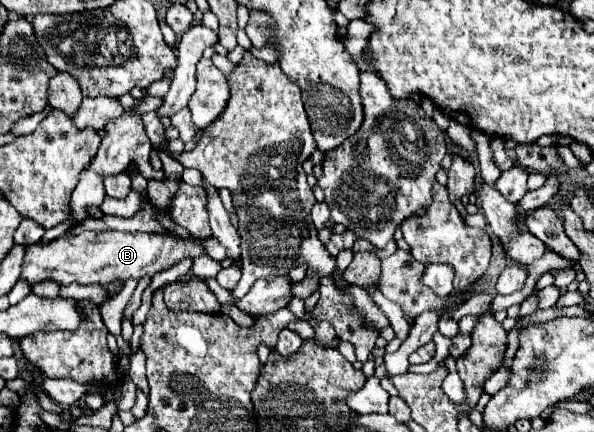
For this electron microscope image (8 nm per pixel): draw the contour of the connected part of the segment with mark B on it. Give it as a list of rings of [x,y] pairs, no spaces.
[[[84,231],[80,235],[60,235],[50,243],[34,243],[26,247],[20,279],[34,287],[40,281],[56,281],[58,285],[80,283],[80,285],[108,285],[118,279],[142,279],[154,277],[160,271],[170,269],[184,257],[196,259],[204,255],[202,239],[180,239],[174,233],[152,235],[152,233],[124,233],[124,231]]]

